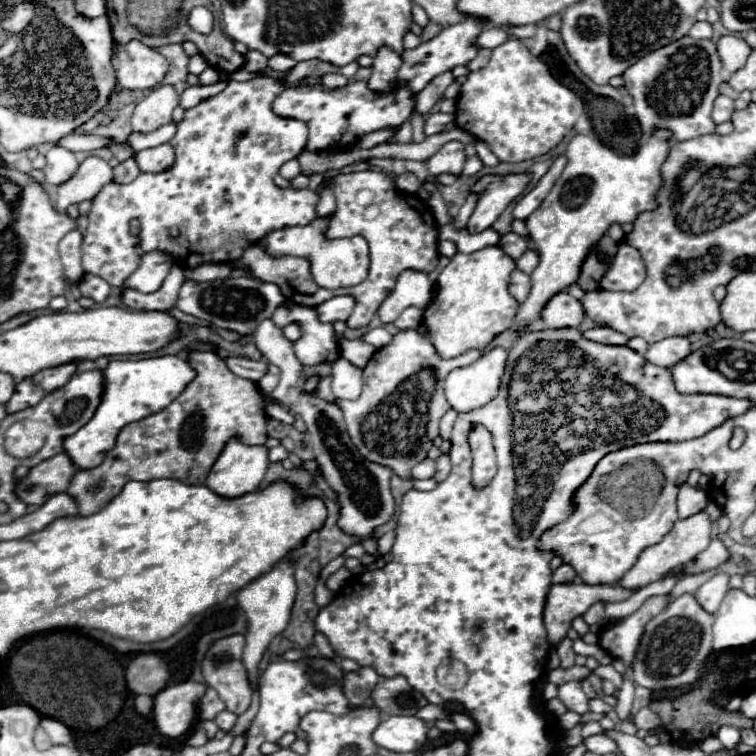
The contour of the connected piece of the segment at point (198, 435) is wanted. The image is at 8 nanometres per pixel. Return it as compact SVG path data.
M190 351L188 363L194 367L196 377L166 409L126 425L118 435L116 447L106 453L98 467L76 471L66 493L78 503L78 515L98 513L128 481L168 477L202 485L226 441L234 435L248 445L266 443L268 417L258 385L234 375L224 359L212 351Z

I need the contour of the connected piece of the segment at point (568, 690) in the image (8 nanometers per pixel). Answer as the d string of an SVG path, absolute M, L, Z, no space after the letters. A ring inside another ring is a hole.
M570 681L570 683L564 683L558 687L558 699L570 709L570 711L576 711L576 713L586 713L590 709L588 705L588 697L586 693L582 691L580 683L578 681Z

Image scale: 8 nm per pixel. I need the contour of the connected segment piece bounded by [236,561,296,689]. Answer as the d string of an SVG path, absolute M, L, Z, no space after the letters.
M288 561L278 563L272 571L264 573L262 577L258 577L256 581L248 583L246 587L242 587L236 595L238 605L244 609L246 617L248 617L248 633L246 633L246 647L244 647L244 667L248 673L248 683L252 689L258 689L258 679L260 679L260 669L258 663L264 655L264 651L268 649L270 641L280 635L290 619L290 609L296 597L296 583L294 583L294 565Z

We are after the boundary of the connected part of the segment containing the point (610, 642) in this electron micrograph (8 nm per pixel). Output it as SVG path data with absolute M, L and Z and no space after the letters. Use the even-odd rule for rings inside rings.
M650 597L636 613L632 613L630 617L612 623L610 627L602 629L600 633L600 647L612 655L612 657L620 657L624 659L624 665L630 667L630 663L634 661L640 637L644 633L644 625L656 617L658 613L662 613L668 607L668 597Z

